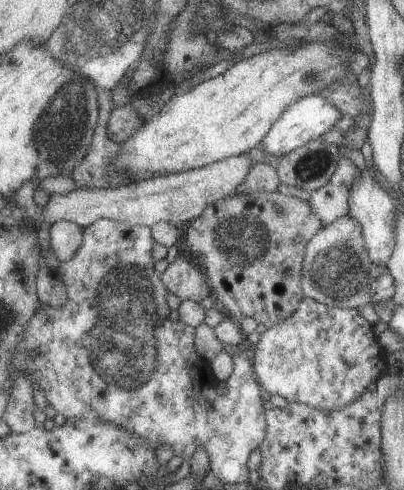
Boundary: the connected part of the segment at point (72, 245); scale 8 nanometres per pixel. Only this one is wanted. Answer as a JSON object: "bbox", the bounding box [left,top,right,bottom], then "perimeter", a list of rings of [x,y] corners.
{"bbox":[49,221,81,262],"perimeter":[[[57,221],[49,227],[49,246],[59,262],[71,259],[81,245],[81,228],[67,221]]]}

